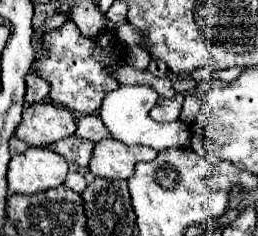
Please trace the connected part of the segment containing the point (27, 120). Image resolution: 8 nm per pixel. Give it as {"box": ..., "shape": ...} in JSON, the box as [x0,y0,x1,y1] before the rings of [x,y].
{"box":[16,102,76,146],"shape":[[[38,102],[24,110],[16,136],[30,146],[48,146],[76,132],[74,114],[62,104]]]}

